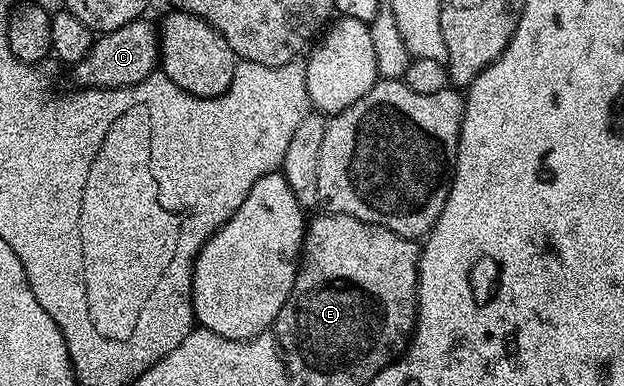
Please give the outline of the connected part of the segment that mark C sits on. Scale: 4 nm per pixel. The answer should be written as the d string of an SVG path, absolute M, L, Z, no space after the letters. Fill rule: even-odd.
M133 19L120 29L99 34L90 46L88 57L73 64L74 79L82 89L113 89L115 87L137 87L145 84L155 74L160 63L160 31L146 20Z

